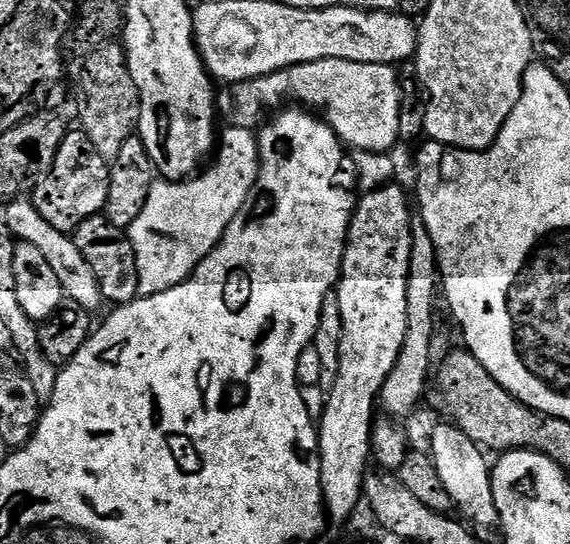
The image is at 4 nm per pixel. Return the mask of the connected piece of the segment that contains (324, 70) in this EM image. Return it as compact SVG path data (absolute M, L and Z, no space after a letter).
M317 60L266 74L264 78L234 83L230 90L230 121L249 131L254 131L264 121L263 106L275 112L286 103L283 102L286 98L296 98L300 107L315 112L323 109L322 117L335 130L344 147L355 146L356 151L386 154L394 151L395 142L400 141L403 93L399 87L399 70L395 66L357 64L353 60Z

